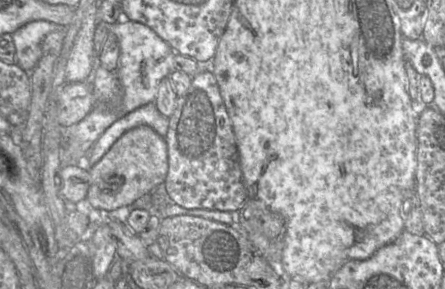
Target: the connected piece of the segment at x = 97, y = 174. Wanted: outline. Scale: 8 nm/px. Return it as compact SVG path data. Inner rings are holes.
M149 126L126 131L109 151L89 170L87 204L101 211L115 211L131 206L138 198L163 185L168 172L168 149L165 138Z

